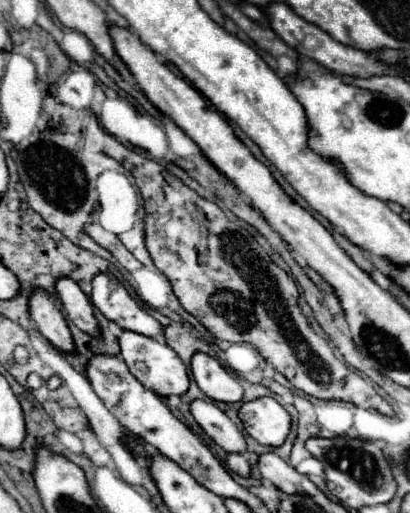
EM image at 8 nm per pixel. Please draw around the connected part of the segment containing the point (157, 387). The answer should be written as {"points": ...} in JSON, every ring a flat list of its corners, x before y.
{"points":[[124,329,122,335,118,337,118,343,120,343,120,355,122,355,124,363,128,365,130,373,150,391,158,393,160,397,168,397,168,395,182,395,188,389,186,365,164,341]]}

